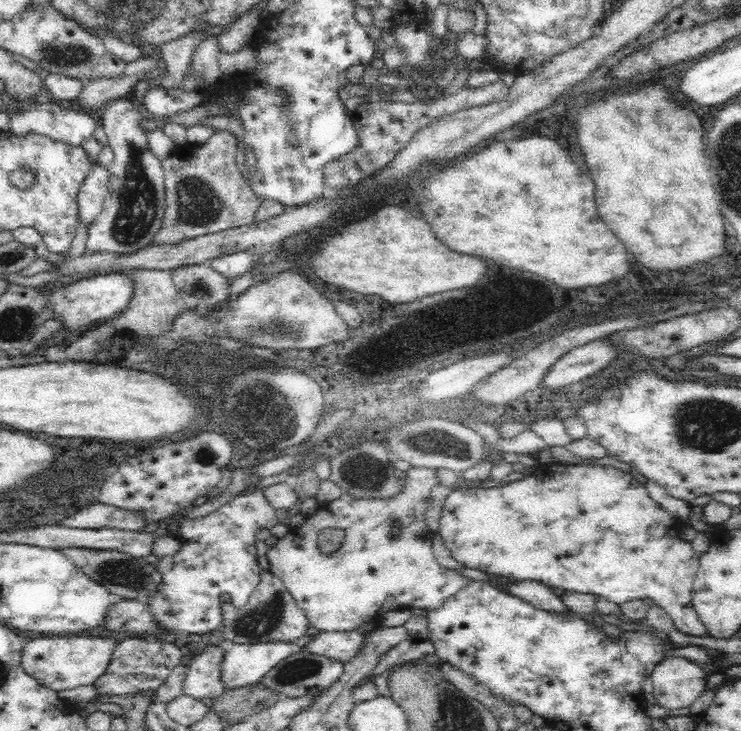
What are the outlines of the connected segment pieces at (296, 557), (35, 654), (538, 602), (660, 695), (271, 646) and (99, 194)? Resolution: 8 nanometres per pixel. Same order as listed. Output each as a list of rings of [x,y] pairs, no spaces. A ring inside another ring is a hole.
[[[418,466],[400,471],[398,477],[404,479],[404,488],[388,498],[358,498],[343,492],[340,498],[319,506],[315,513],[305,517],[303,524],[291,529],[286,536],[279,538],[276,545],[269,547],[269,571],[282,579],[286,591],[294,597],[298,608],[304,611],[314,632],[358,629],[366,623],[380,621],[385,612],[402,606],[431,611],[440,608],[444,601],[474,581],[452,568],[440,566],[435,559],[432,540],[436,533],[428,527],[424,516],[431,508],[432,488],[441,484],[437,471],[436,468]],[[324,528],[342,529],[345,533],[340,549],[332,554],[324,554],[317,543],[318,534]]]
[[[58,635],[38,638],[24,644],[20,664],[23,670],[29,676],[36,678],[41,686],[56,692],[72,690],[79,686],[92,685],[104,673],[112,658],[112,648],[116,644],[113,637],[102,638],[102,636]]]
[[[511,579],[505,584],[508,593],[523,598],[540,610],[547,610],[549,613],[572,613],[564,604],[561,596],[556,595],[550,587],[533,580]]]
[[[672,657],[662,659],[651,673],[656,703],[667,709],[668,713],[674,710],[690,707],[702,694],[706,686],[706,672],[699,668],[694,661],[686,658]]]
[[[232,642],[232,646],[224,650],[222,664],[220,664],[222,685],[226,690],[238,690],[238,688],[257,684],[272,666],[290,654],[296,654],[302,650],[303,642],[257,642],[254,644]]]
[[[95,163],[76,197],[79,223],[88,227],[100,216],[108,195],[108,169]]]

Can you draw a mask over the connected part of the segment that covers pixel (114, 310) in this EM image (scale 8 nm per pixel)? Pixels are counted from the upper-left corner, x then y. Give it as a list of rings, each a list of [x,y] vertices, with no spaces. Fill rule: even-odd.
[[[116,272],[78,279],[68,285],[52,288],[47,291],[47,297],[53,318],[60,318],[63,328],[70,332],[96,322],[112,320],[132,300],[134,289],[135,280],[132,277],[124,272]]]

